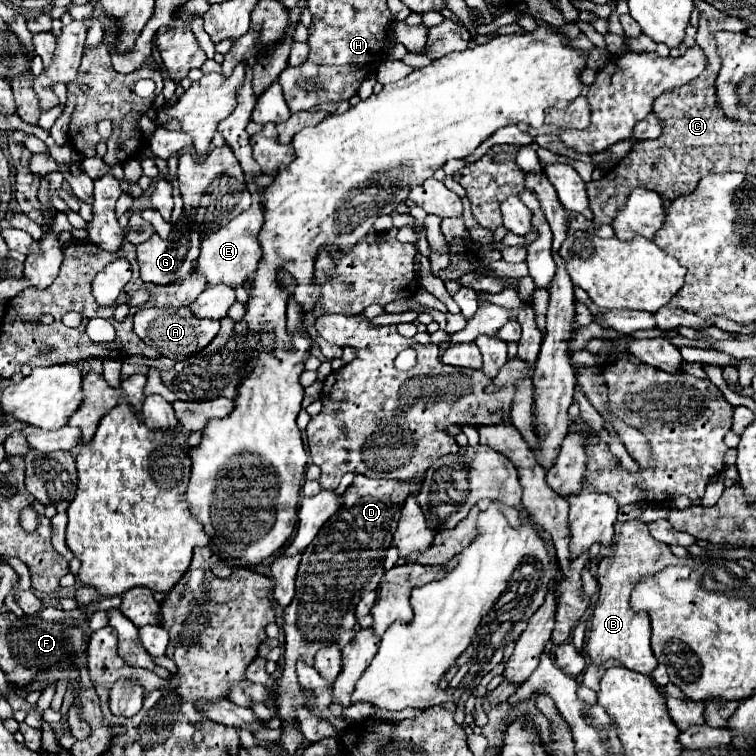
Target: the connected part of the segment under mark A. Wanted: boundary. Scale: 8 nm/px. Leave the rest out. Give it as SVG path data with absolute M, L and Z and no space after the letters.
M189 307L181 309L139 309L135 313L135 333L163 357L175 357L177 361L203 351L219 331L219 321L197 319Z

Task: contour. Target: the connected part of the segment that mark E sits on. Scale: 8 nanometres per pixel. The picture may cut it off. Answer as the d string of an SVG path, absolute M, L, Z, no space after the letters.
M251 205L247 211L237 215L229 225L211 233L207 239L201 241L201 255L197 259L195 273L203 275L209 287L219 283L225 283L229 287L243 285L249 279L249 275L257 269L257 263L261 259L261 245L257 243L257 231L261 231L261 225L263 211L259 205Z

